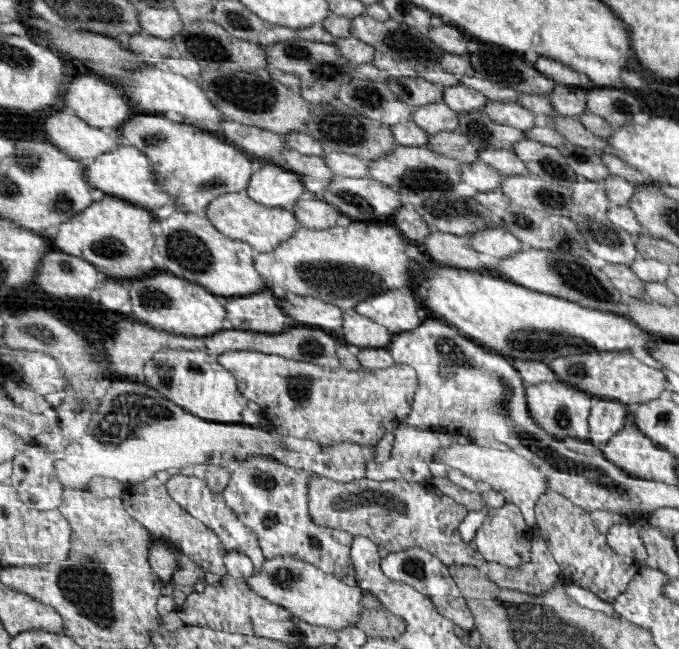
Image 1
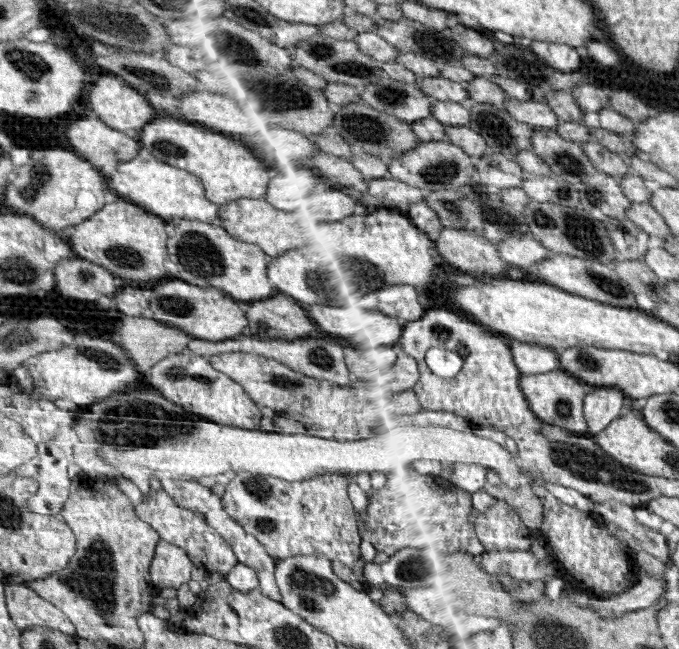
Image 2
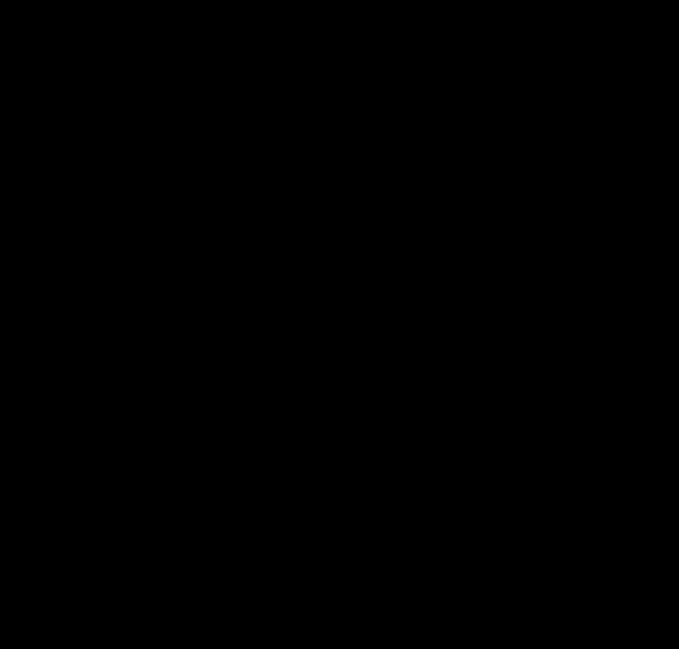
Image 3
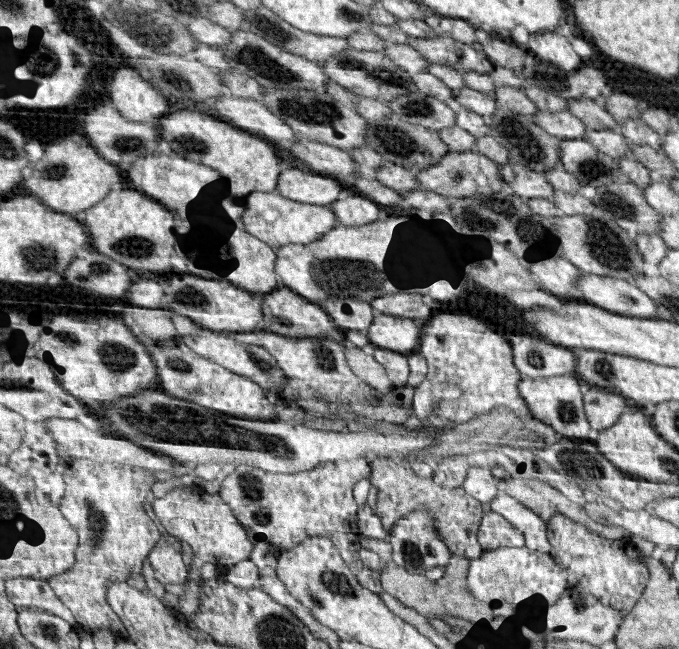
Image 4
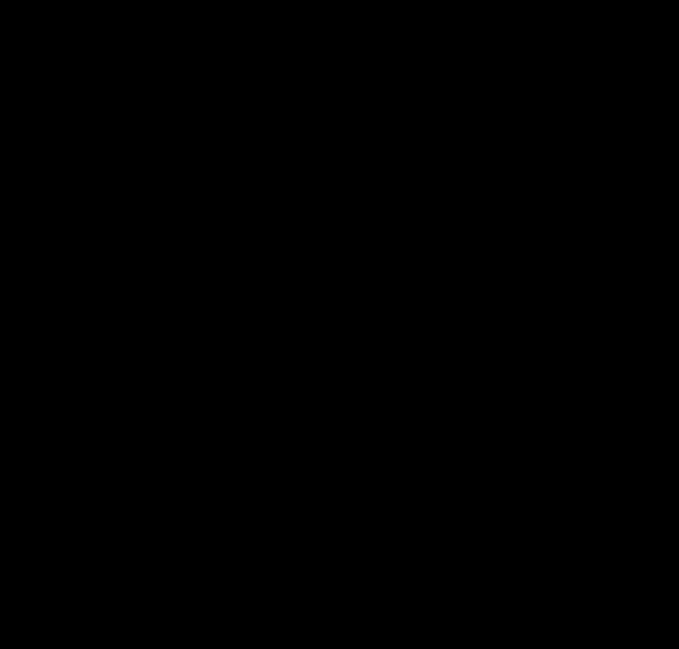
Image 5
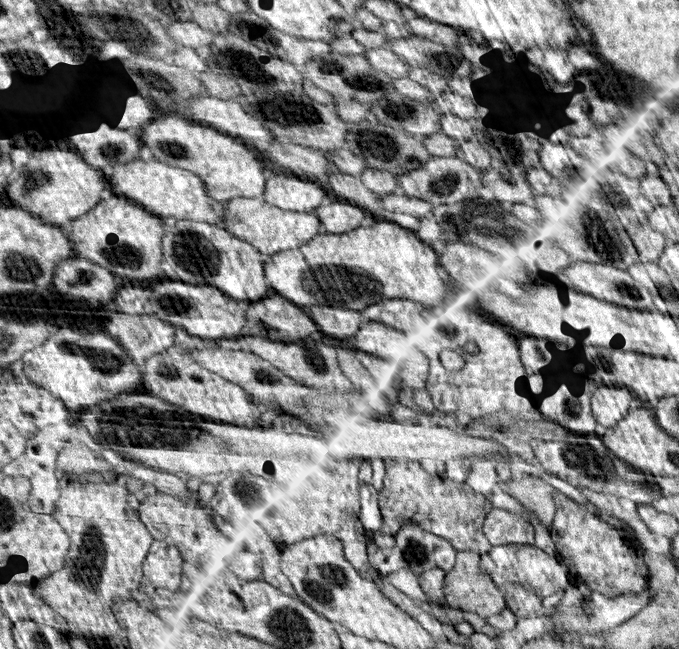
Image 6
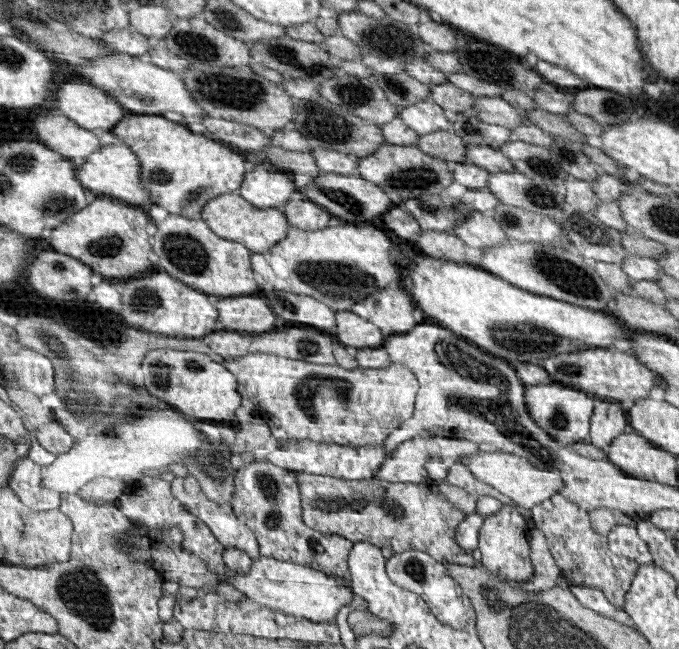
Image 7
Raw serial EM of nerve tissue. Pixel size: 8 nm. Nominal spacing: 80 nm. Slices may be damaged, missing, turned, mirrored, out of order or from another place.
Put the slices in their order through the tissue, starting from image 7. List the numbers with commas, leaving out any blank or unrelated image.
7, 1, 2, 6, 4

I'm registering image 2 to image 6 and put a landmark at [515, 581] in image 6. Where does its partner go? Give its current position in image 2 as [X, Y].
[506, 580]

